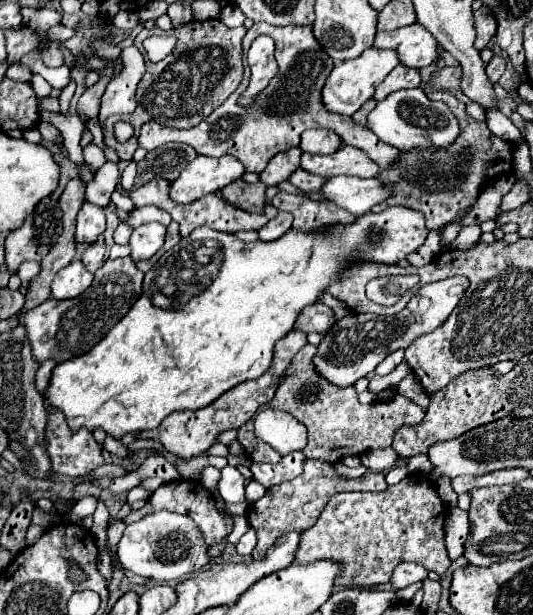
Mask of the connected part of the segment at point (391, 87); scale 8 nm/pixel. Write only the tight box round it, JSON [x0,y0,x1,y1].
[375,65,421,101]

